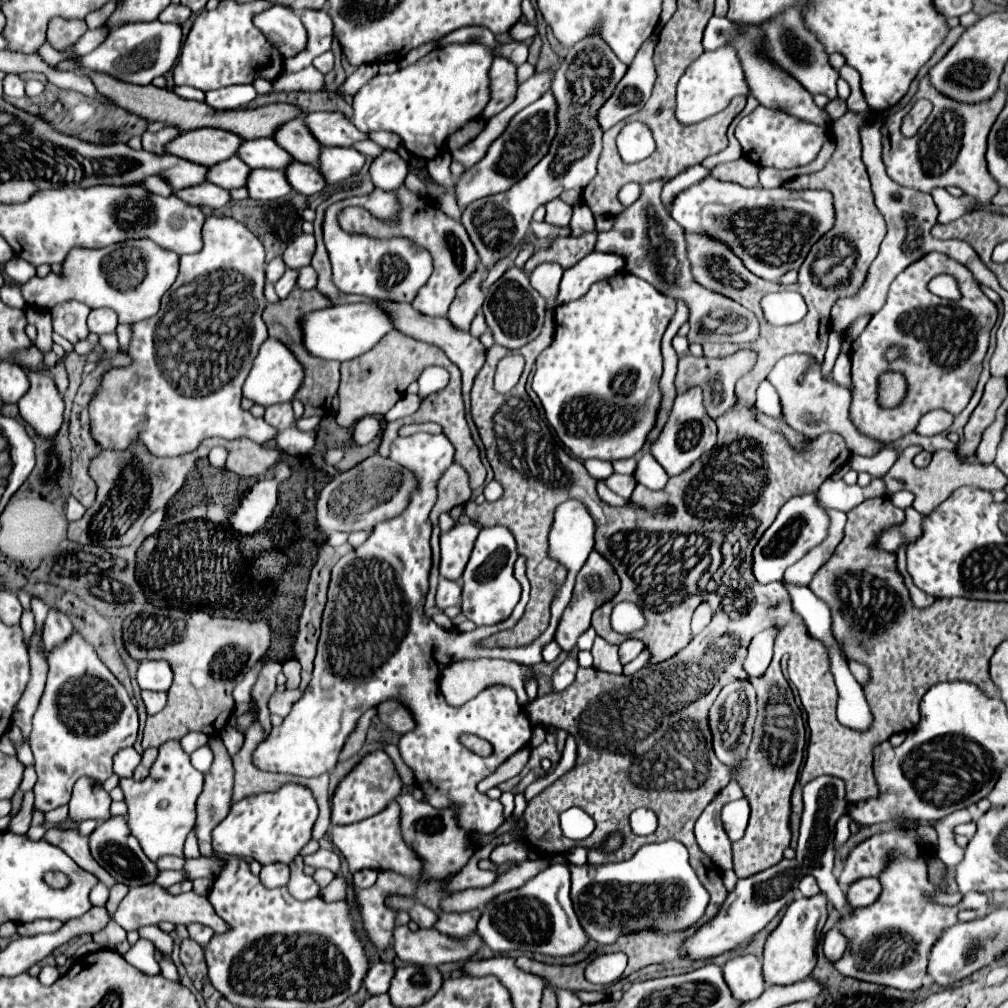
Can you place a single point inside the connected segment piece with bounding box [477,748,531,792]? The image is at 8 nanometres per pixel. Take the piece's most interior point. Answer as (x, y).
(512, 767)

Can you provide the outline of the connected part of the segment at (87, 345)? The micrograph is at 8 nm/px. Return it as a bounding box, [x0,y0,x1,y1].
[75,332,99,354]

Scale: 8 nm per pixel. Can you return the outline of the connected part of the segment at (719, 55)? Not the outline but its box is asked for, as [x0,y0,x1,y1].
[677,46,749,124]

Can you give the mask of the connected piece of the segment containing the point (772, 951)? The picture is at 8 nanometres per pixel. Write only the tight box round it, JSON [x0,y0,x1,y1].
[763,894,827,984]

